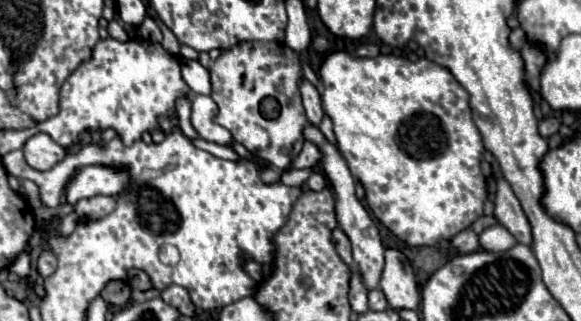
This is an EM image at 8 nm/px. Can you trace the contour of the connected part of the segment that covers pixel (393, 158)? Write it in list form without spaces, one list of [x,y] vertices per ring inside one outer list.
[[[336,51],[324,57],[320,79],[324,83],[322,105],[334,123],[338,151],[344,155],[352,175],[364,185],[366,201],[376,219],[400,241],[414,247],[436,245],[452,239],[482,217],[486,179],[482,175],[480,157],[484,145],[472,121],[468,93],[448,69],[428,59],[416,63],[396,55],[352,59],[348,53]]]

